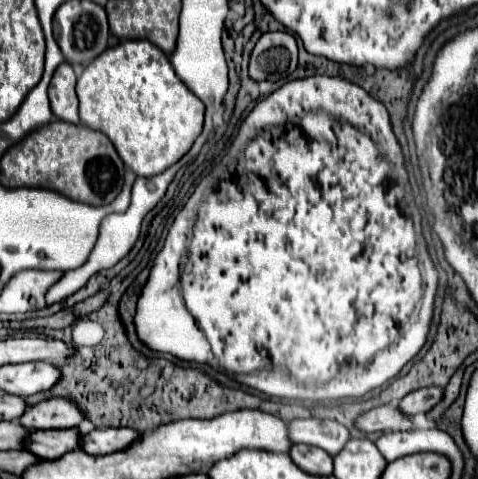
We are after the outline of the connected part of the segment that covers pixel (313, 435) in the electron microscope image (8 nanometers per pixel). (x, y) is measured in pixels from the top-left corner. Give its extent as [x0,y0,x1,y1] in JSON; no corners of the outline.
[291,418,351,456]

